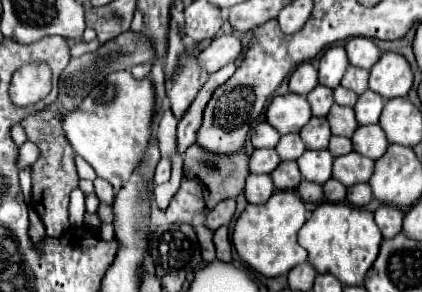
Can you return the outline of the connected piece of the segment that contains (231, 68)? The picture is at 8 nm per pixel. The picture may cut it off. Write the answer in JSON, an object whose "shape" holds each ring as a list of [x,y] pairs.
{"shape":[[[229,63],[229,65],[223,67],[221,71],[213,73],[213,75],[209,77],[209,81],[201,87],[201,91],[199,91],[197,97],[195,97],[195,101],[191,103],[191,107],[185,111],[183,119],[181,119],[179,125],[177,125],[177,147],[179,147],[179,153],[185,153],[187,145],[193,145],[193,143],[195,143],[197,131],[199,131],[199,127],[201,127],[201,119],[203,119],[203,109],[205,109],[207,101],[211,99],[213,91],[215,91],[219,85],[223,85],[223,83],[235,73],[235,69],[237,69],[237,65],[235,65],[235,63]]]}

